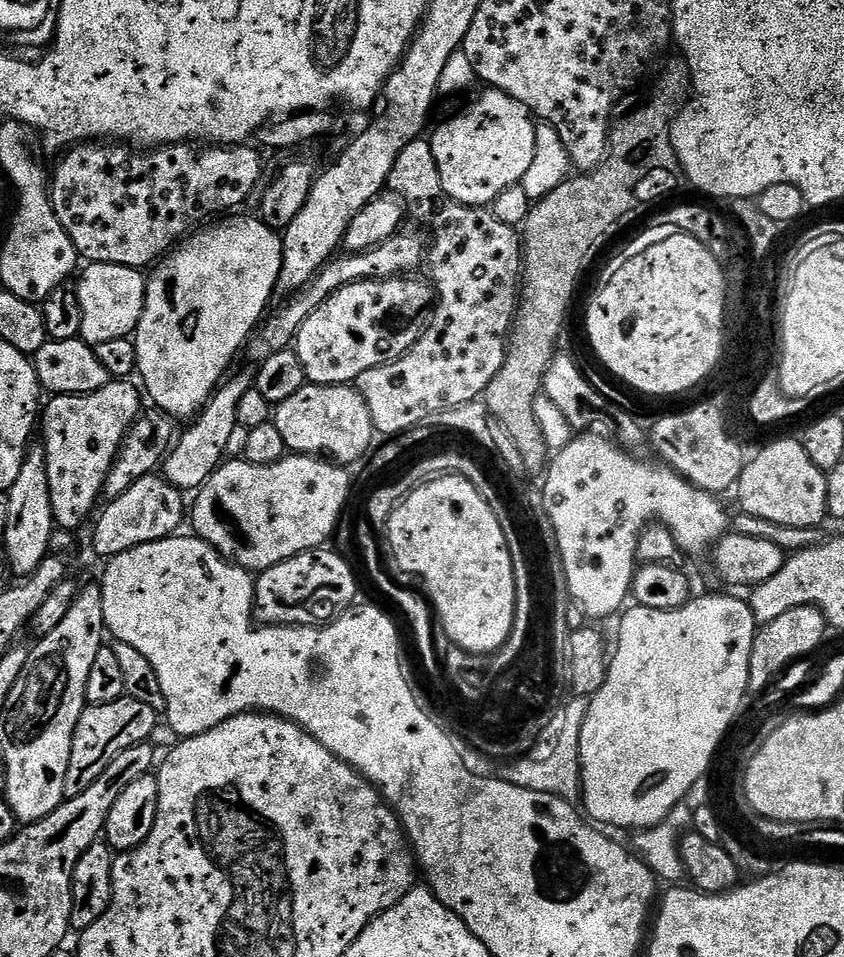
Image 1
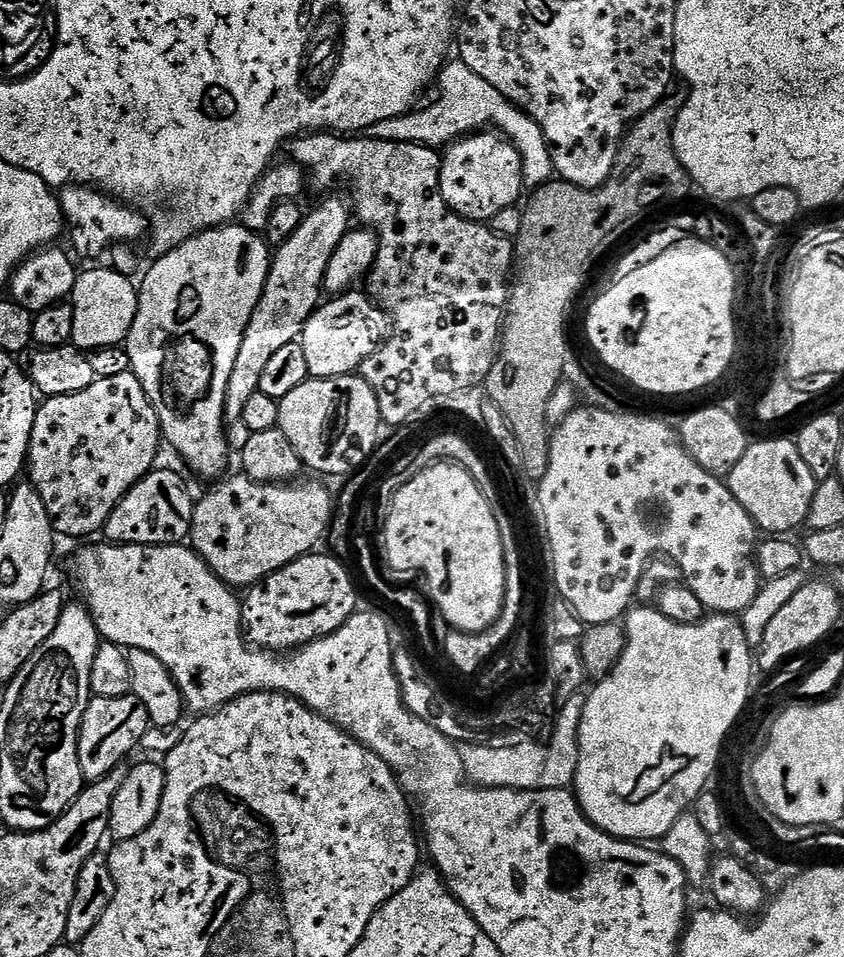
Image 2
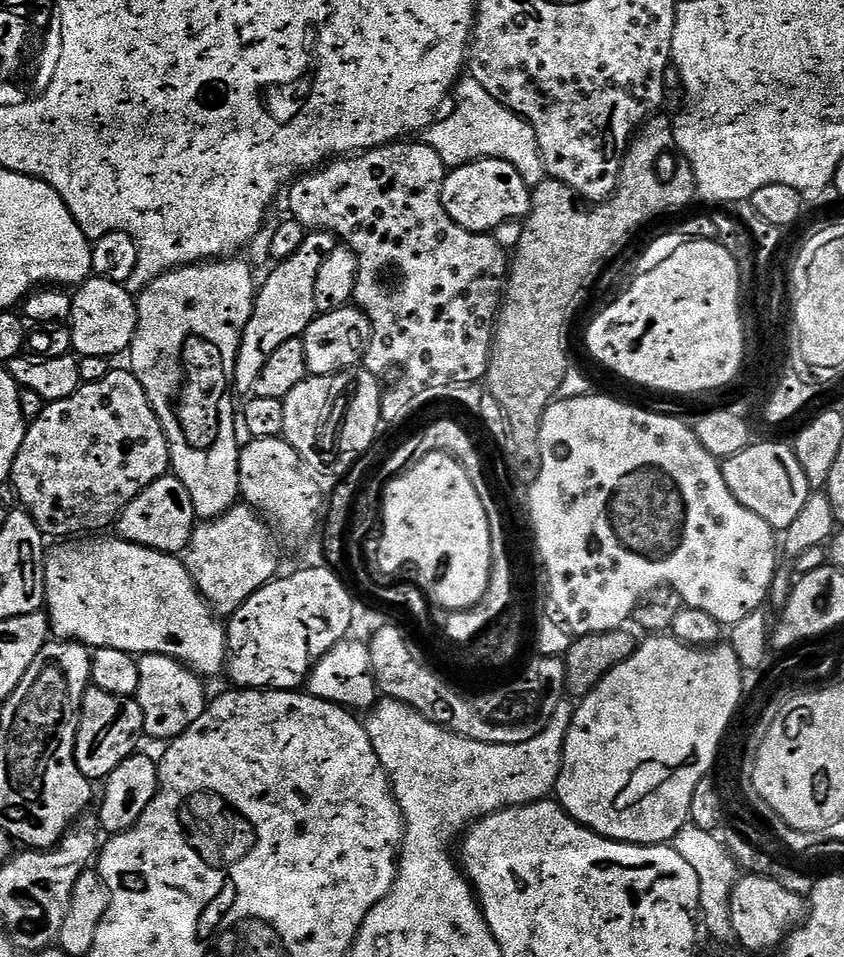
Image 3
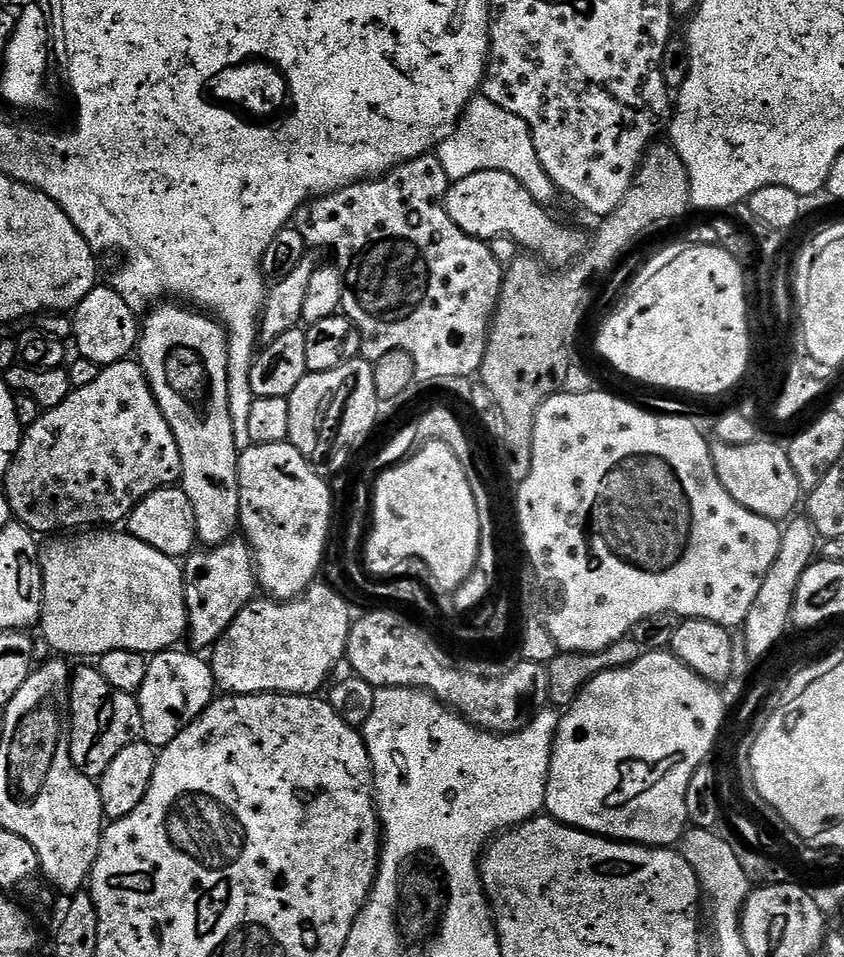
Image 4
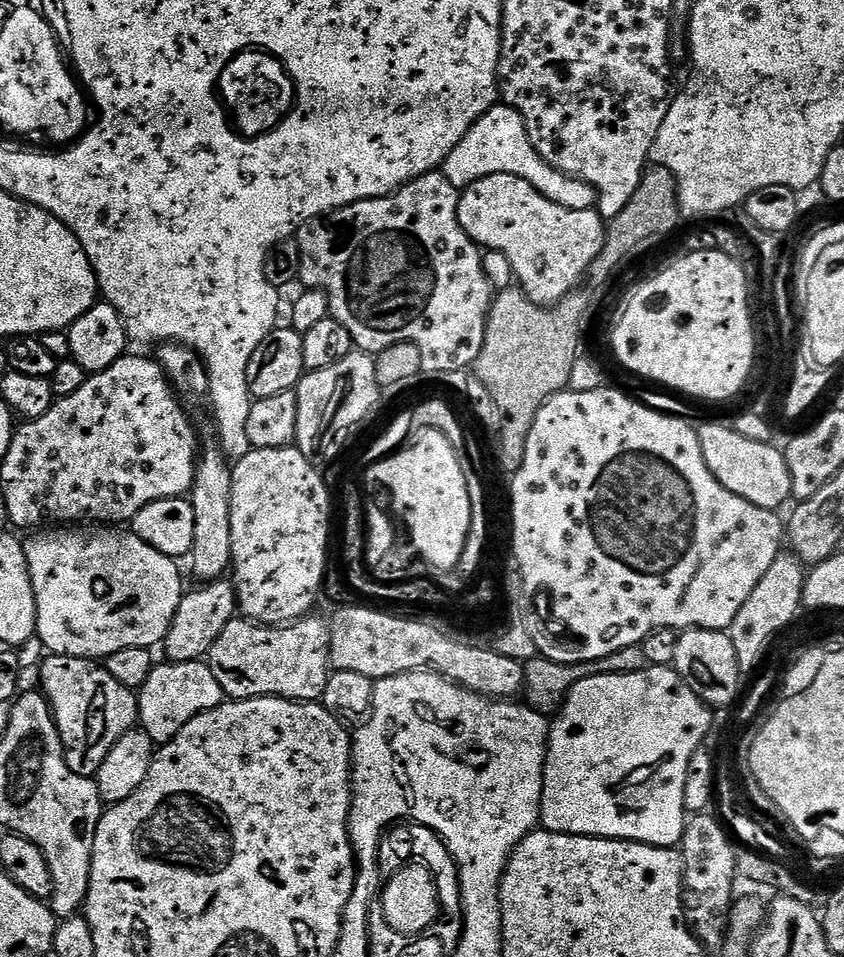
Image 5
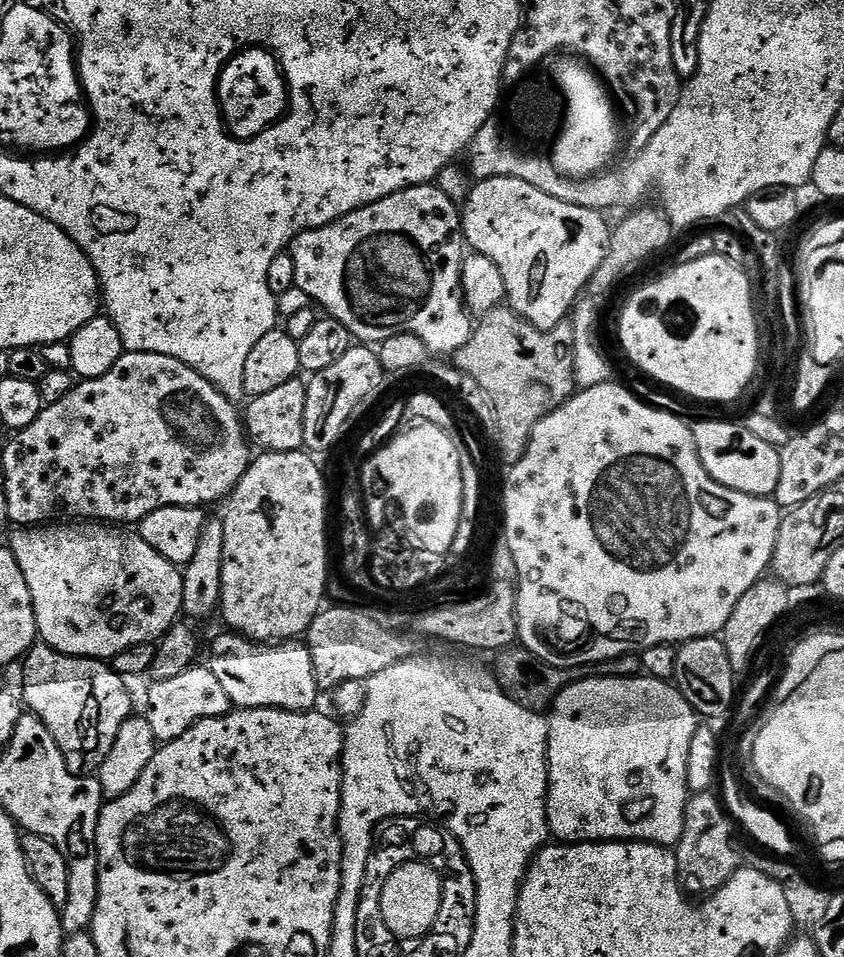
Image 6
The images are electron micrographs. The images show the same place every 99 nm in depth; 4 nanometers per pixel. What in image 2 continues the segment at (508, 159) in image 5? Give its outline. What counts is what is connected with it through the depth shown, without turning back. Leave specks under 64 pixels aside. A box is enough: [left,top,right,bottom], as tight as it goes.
[370,58,554,189]

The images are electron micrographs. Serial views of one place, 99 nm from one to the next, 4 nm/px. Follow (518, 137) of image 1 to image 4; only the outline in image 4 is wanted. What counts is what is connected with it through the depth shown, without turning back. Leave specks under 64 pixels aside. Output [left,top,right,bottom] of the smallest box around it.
[444,170,586,265]

